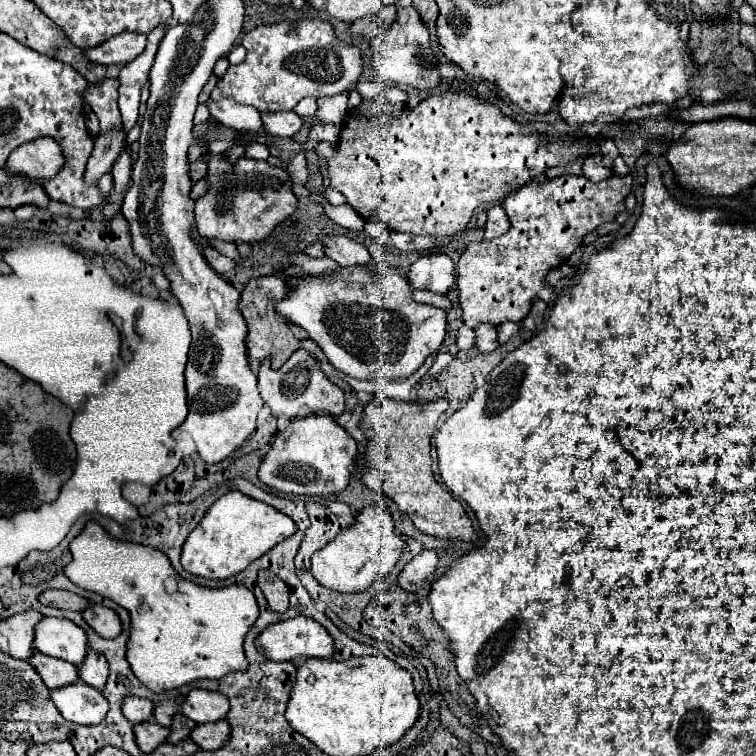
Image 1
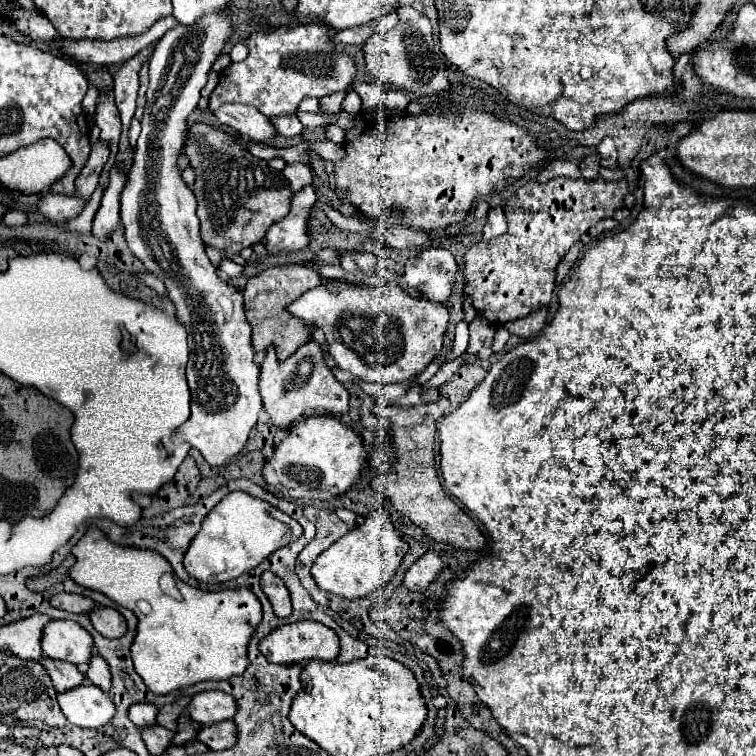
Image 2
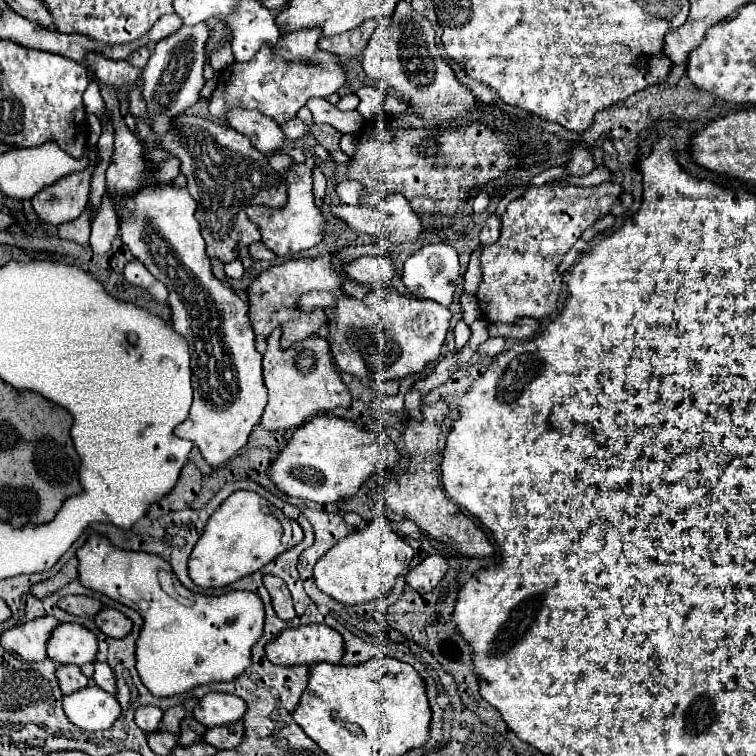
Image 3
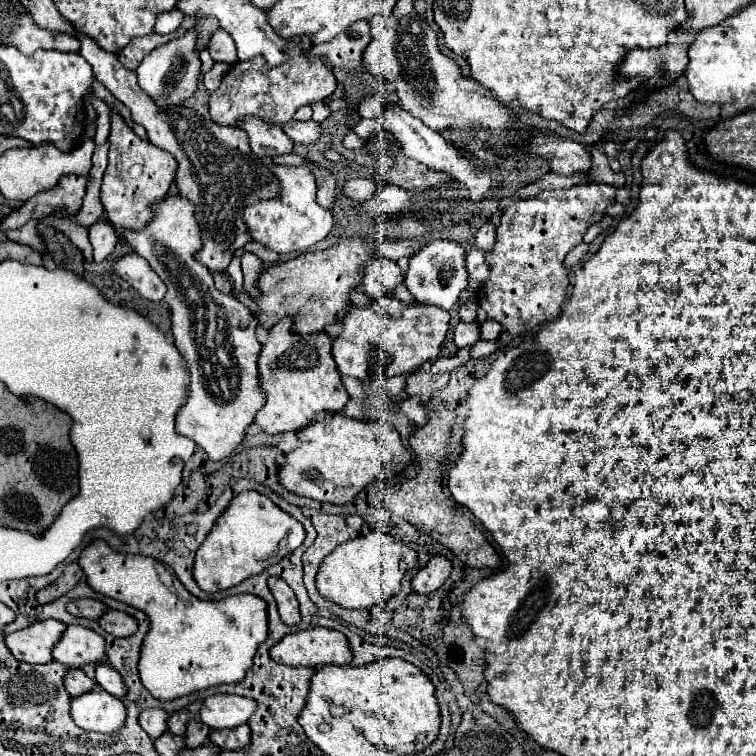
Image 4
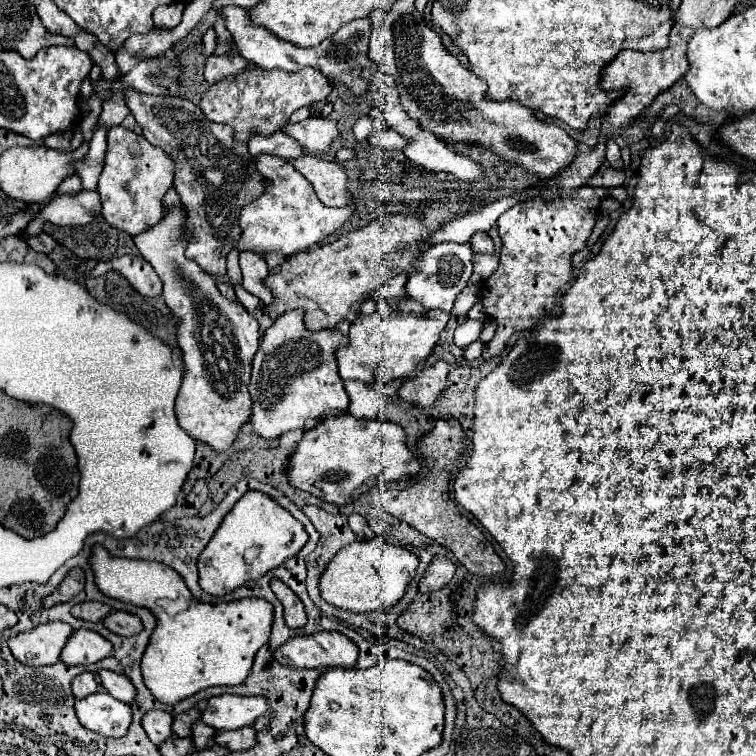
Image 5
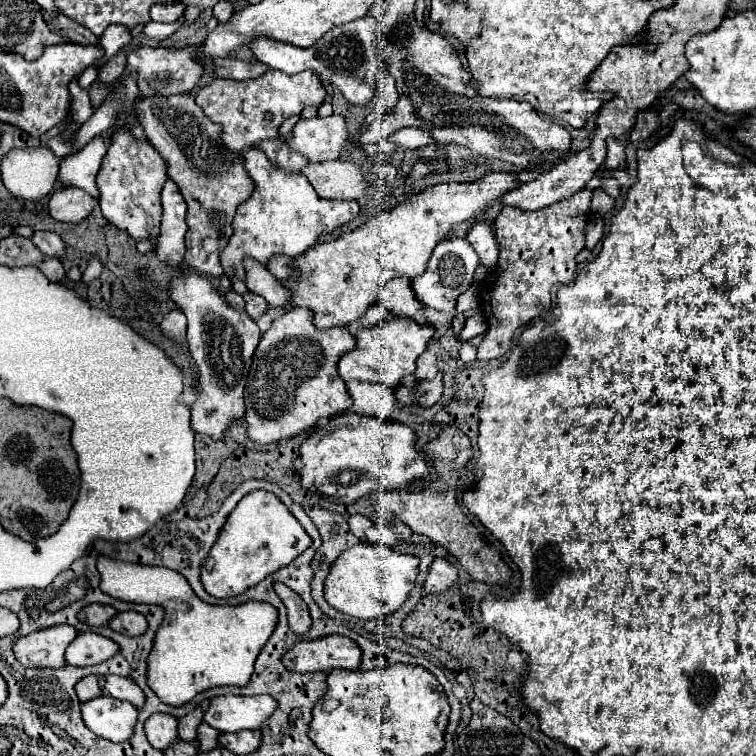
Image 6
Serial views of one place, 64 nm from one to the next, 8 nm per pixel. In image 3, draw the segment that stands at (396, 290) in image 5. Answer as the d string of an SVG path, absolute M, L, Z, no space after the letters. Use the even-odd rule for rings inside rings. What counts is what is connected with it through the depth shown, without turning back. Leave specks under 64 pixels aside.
M360 256L348 262L344 270L350 278L370 286L374 286L376 282L390 282L396 272L390 258L382 258L382 256Z

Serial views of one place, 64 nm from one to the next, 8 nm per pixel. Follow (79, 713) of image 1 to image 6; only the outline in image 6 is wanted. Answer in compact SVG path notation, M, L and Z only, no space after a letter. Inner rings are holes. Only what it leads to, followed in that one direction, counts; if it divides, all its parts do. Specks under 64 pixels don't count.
M102 694L100 698L82 702L80 710L84 724L100 738L112 742L130 740L130 732L134 730L138 716L138 710L130 702L118 702L116 698Z

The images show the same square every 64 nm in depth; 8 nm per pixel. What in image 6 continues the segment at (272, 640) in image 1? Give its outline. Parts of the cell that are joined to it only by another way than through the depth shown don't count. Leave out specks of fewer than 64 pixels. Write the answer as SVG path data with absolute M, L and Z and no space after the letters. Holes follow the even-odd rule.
M330 634L318 640L296 642L286 654L282 664L292 672L330 672L334 668L358 670L360 648L346 636Z

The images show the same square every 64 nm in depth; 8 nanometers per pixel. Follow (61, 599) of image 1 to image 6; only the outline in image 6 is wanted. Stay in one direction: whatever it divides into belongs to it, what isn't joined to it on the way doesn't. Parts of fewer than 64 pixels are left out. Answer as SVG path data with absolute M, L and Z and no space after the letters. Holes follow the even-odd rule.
M90 604L84 606L80 612L80 620L90 624L90 626L102 626L108 624L108 620L116 614L116 610L112 606L104 606L104 604Z

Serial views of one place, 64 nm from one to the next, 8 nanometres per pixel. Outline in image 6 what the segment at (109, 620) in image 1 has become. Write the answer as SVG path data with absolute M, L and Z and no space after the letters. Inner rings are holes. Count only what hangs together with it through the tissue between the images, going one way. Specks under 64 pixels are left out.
M118 612L108 626L114 632L120 632L124 636L138 636L142 632L146 632L146 618L142 618L142 614L138 612Z

